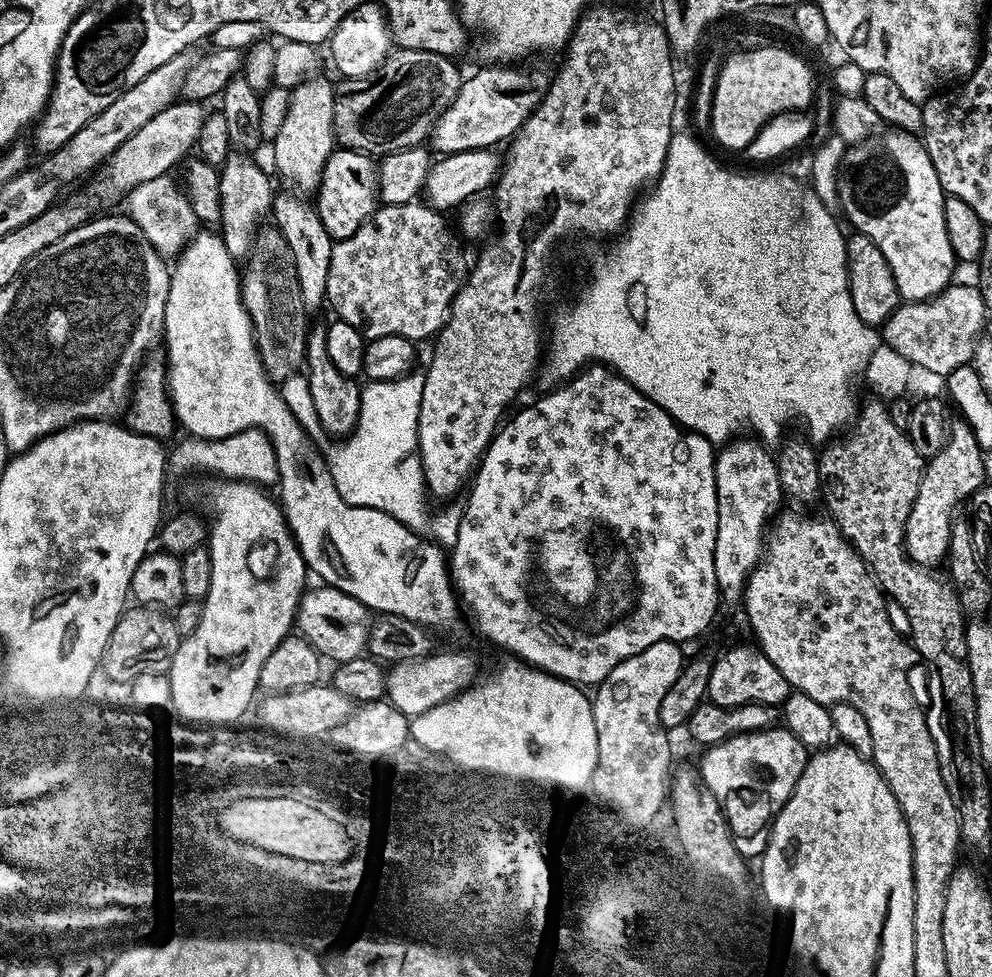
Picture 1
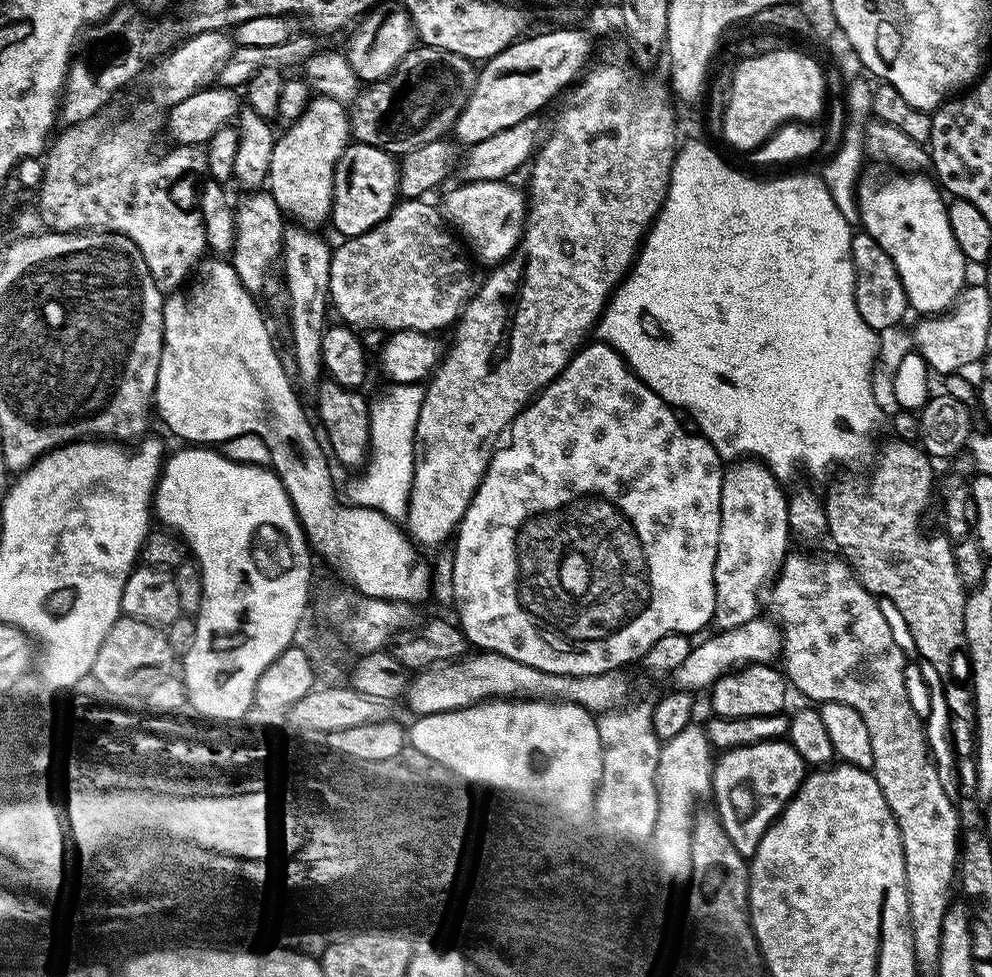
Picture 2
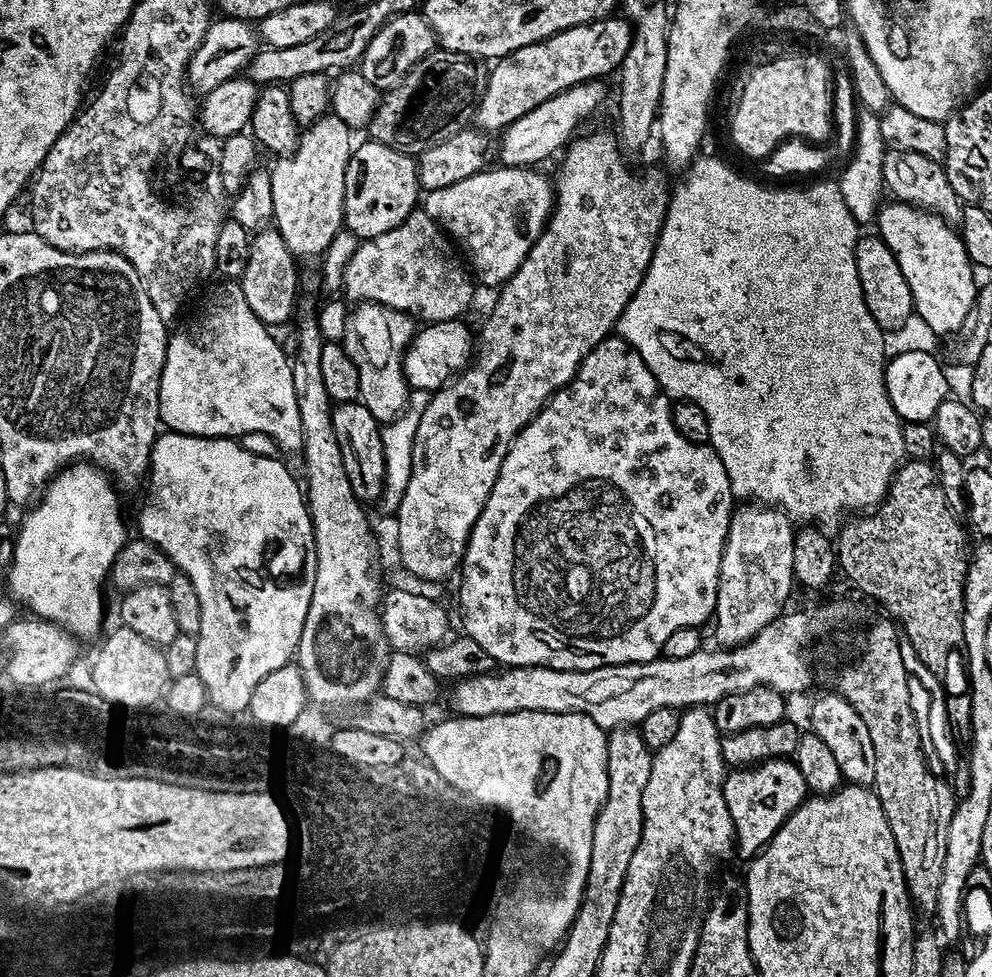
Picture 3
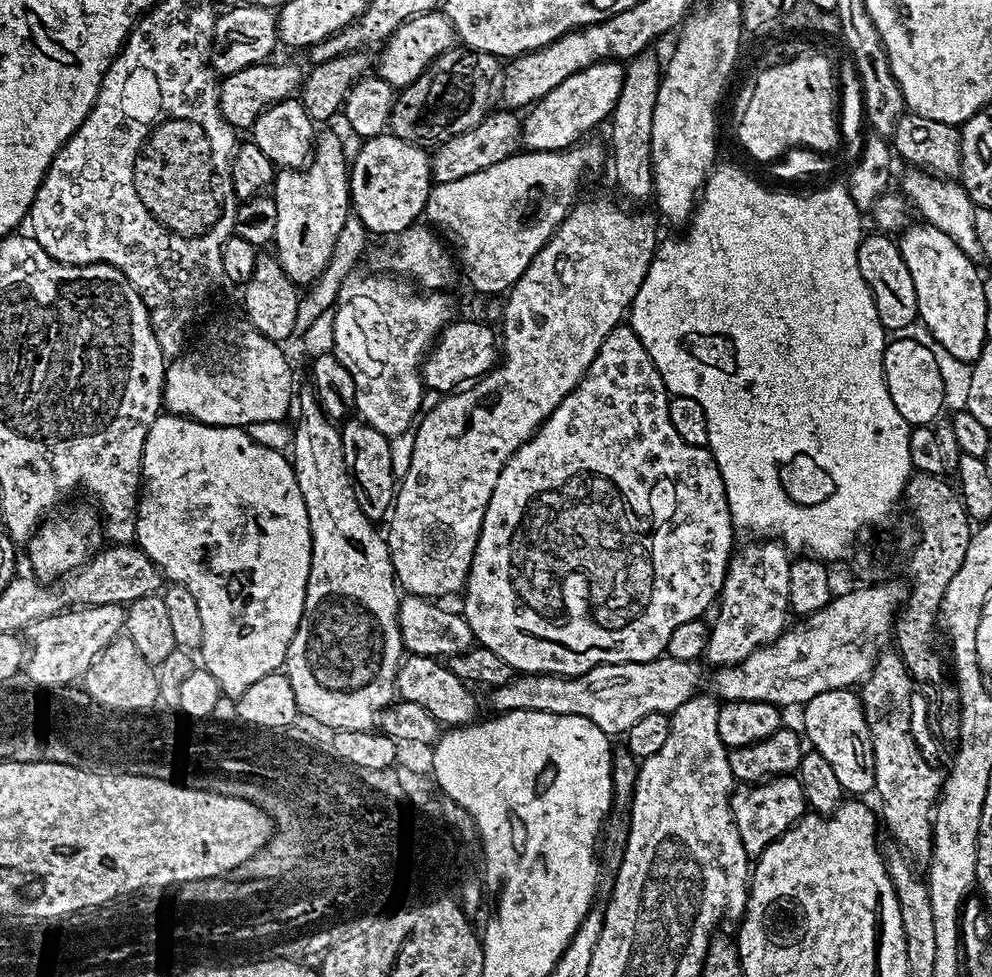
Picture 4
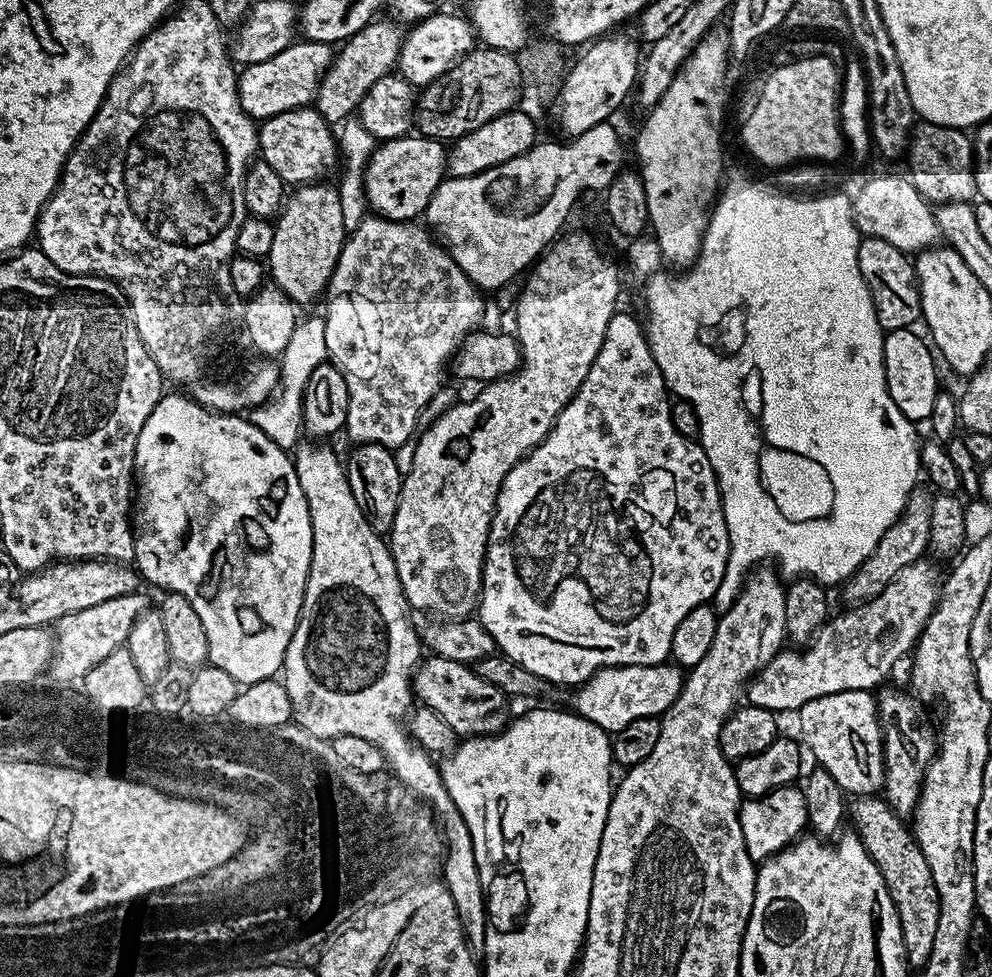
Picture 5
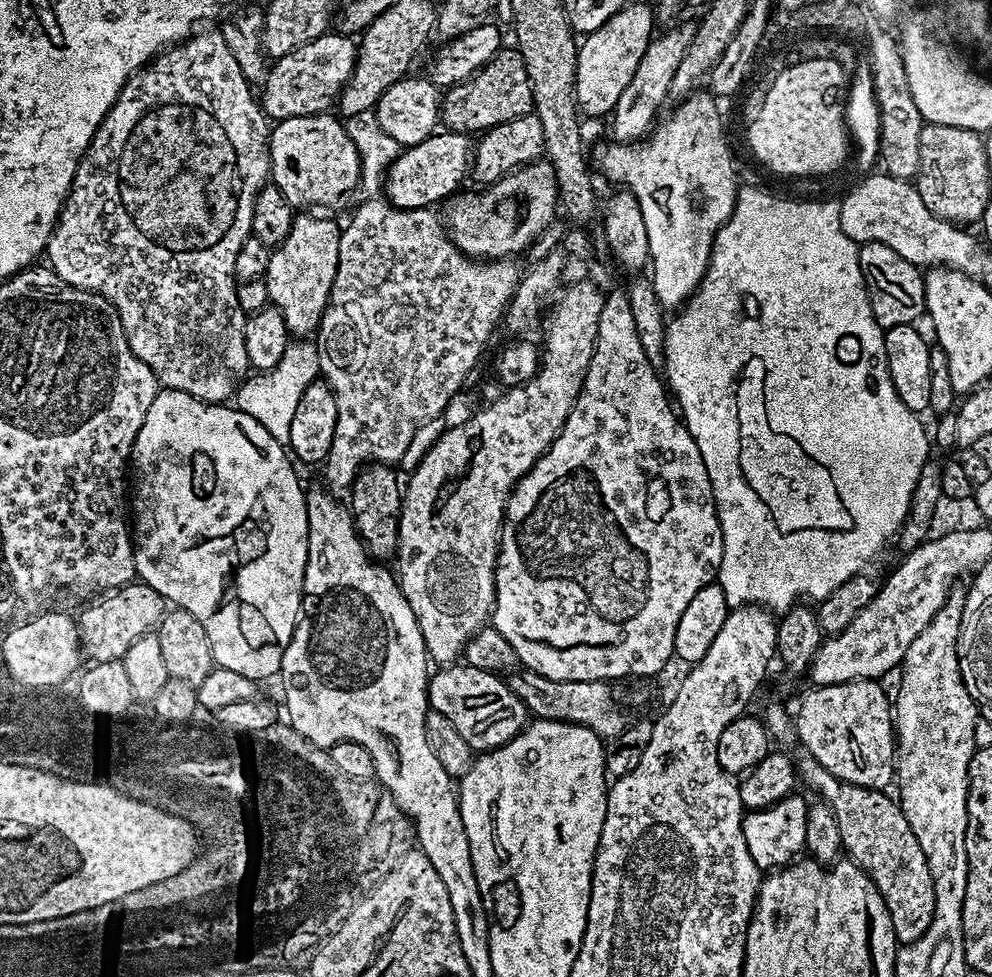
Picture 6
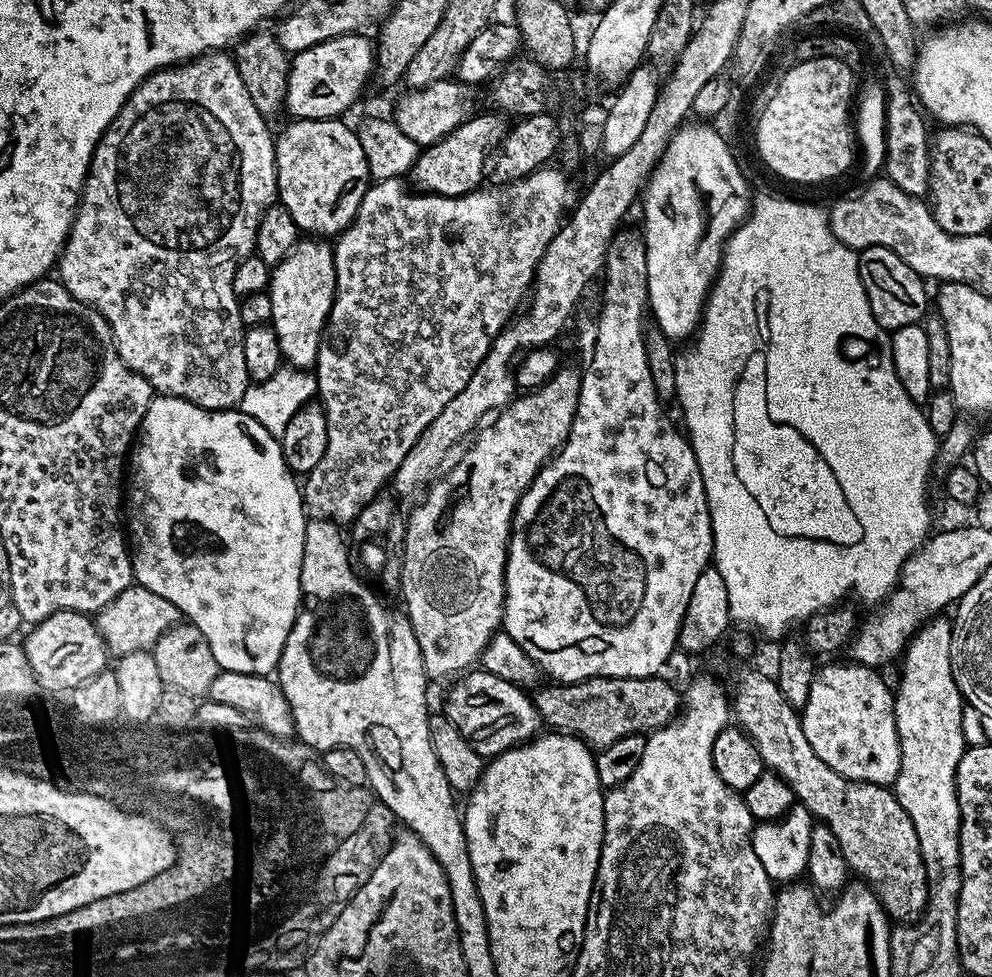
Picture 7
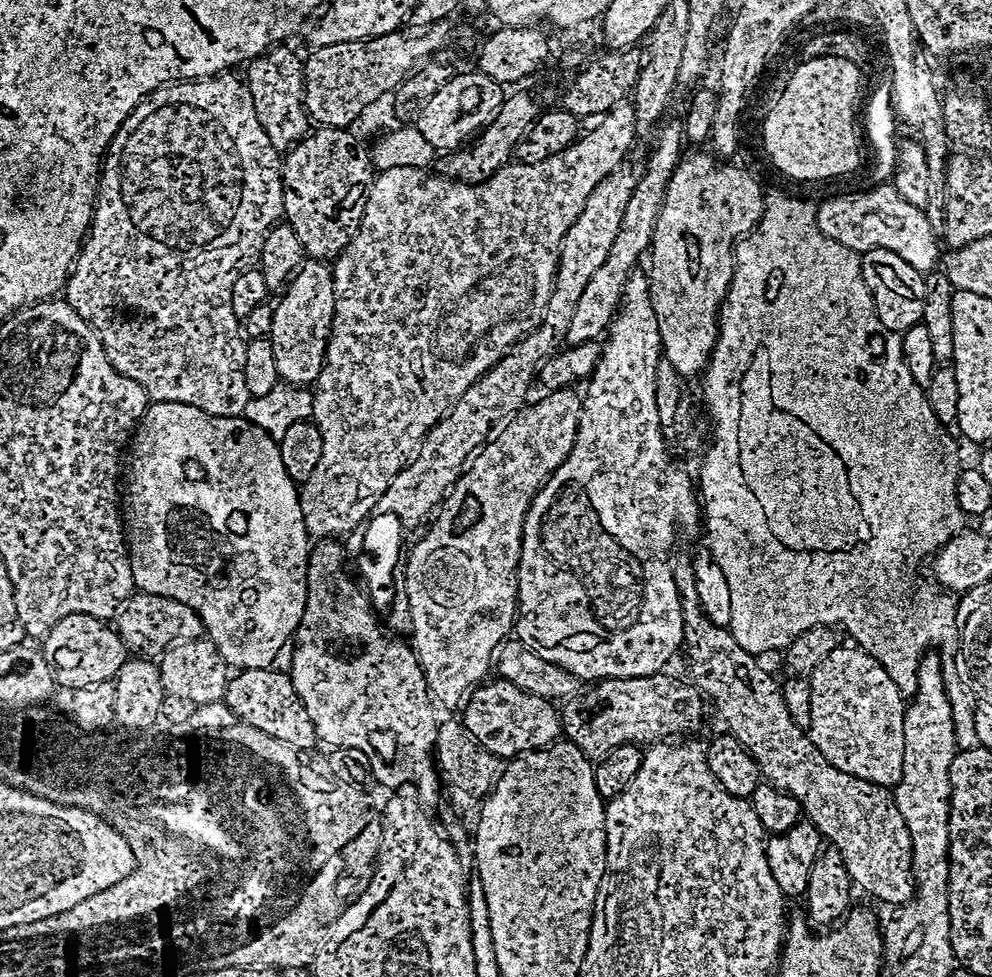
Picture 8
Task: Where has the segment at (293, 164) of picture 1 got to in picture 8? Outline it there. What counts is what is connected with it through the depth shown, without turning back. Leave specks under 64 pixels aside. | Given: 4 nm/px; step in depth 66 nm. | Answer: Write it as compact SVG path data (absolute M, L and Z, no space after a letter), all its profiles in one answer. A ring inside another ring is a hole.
M315 258L305 259L292 273L292 279L279 293L280 301L275 301L274 318L270 339L274 350L274 366L277 377L285 384L297 386L315 385L320 376L320 369L324 367L324 355L328 353L328 338L332 334L332 315L334 314L334 282L332 268L325 261Z

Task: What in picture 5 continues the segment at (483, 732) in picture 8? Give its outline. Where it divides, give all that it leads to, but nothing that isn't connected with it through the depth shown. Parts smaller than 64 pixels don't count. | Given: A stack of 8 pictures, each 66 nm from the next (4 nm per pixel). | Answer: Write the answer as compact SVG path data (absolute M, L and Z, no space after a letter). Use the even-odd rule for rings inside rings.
M429 655L416 665L416 671L412 674L412 691L423 707L442 714L442 718L450 722L457 737L467 738L473 735L472 716L480 719L480 724L484 727L481 729L485 733L495 733L501 727L500 719L504 716L503 702L505 703L506 697L498 686L490 686L485 680L481 680L476 675L475 667L459 664L450 658Z

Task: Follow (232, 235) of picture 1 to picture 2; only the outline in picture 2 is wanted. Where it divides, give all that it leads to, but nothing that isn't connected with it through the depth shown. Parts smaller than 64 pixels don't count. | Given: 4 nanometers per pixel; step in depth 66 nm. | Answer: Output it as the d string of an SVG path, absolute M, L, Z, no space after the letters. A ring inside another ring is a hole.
M252 190L244 201L235 205L236 237L230 263L238 274L242 286L253 294L259 294L272 280L272 267L277 267L284 247L286 217L281 212L278 202L274 202L272 193L267 190Z

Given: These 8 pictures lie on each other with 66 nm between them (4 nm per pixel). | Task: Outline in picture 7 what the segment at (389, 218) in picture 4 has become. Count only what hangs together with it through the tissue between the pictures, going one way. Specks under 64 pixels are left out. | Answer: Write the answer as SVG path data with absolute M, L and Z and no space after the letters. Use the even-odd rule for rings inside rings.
M473 115L463 124L459 124L449 136L443 136L437 144L427 145L411 167L410 176L420 183L417 185L421 189L434 192L439 196L463 195L475 189L483 181L480 180L483 176L485 178L486 161L493 151L494 141L497 139L495 136L496 120L494 117Z

